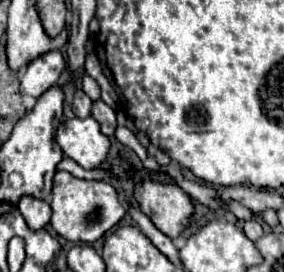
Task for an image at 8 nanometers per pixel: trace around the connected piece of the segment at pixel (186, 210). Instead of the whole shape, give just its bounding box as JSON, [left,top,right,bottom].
[134,180,194,238]

